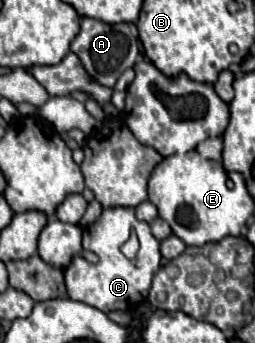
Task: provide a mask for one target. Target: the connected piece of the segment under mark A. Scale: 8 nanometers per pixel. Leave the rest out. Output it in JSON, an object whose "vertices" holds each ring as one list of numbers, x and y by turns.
{"vertices":[[82,18,82,28,72,40,70,50,80,58,88,74,100,84,114,88,118,76,136,64,138,38,132,34,128,24,106,24,96,18]]}

